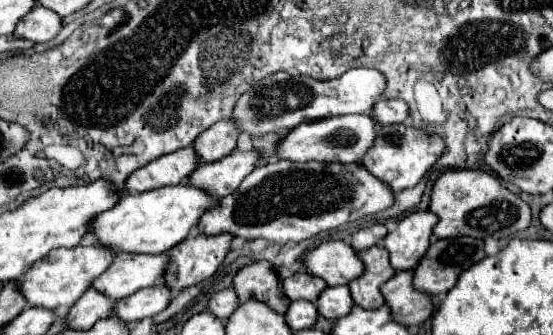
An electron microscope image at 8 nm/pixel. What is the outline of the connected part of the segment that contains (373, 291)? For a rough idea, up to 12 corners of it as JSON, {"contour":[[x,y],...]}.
{"contour":[[360,251],[364,273],[348,283],[356,305],[384,305],[380,285],[394,275],[388,251]]}

